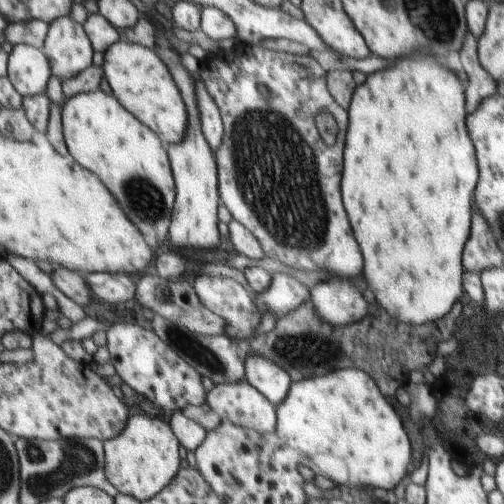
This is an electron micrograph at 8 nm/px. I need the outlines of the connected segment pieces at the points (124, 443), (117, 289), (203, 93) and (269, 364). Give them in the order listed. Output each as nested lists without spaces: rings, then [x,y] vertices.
[[[135,414],[117,437],[104,442],[105,474],[122,494],[140,502],[156,497],[178,474],[178,440],[162,416]]]
[[[89,273],[84,274],[94,298],[108,304],[120,304],[135,298],[137,284],[130,275],[122,273]]]
[[[195,76],[195,81],[197,82],[197,103],[201,114],[201,129],[209,145],[217,150],[223,141],[223,120],[214,99],[211,94],[208,94],[200,78]]]
[[[248,353],[245,358],[245,378],[274,406],[278,406],[289,394],[292,388],[292,376],[277,363],[264,355]]]

